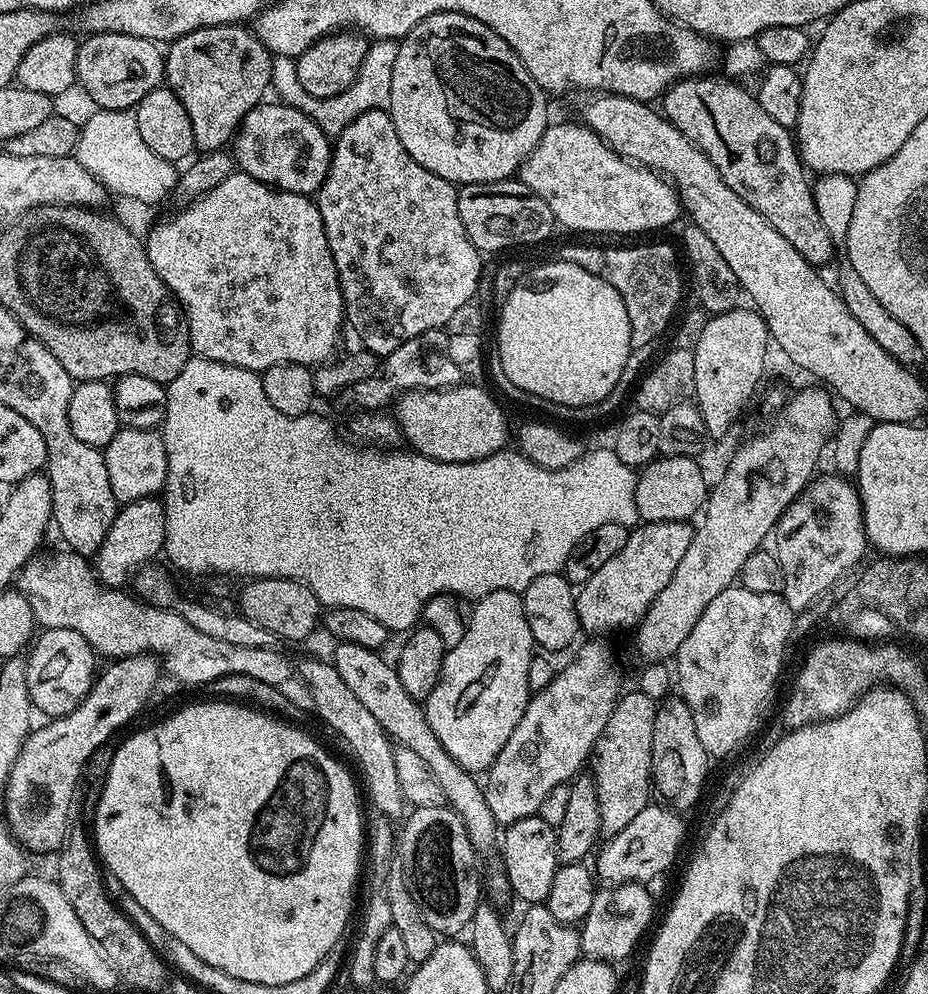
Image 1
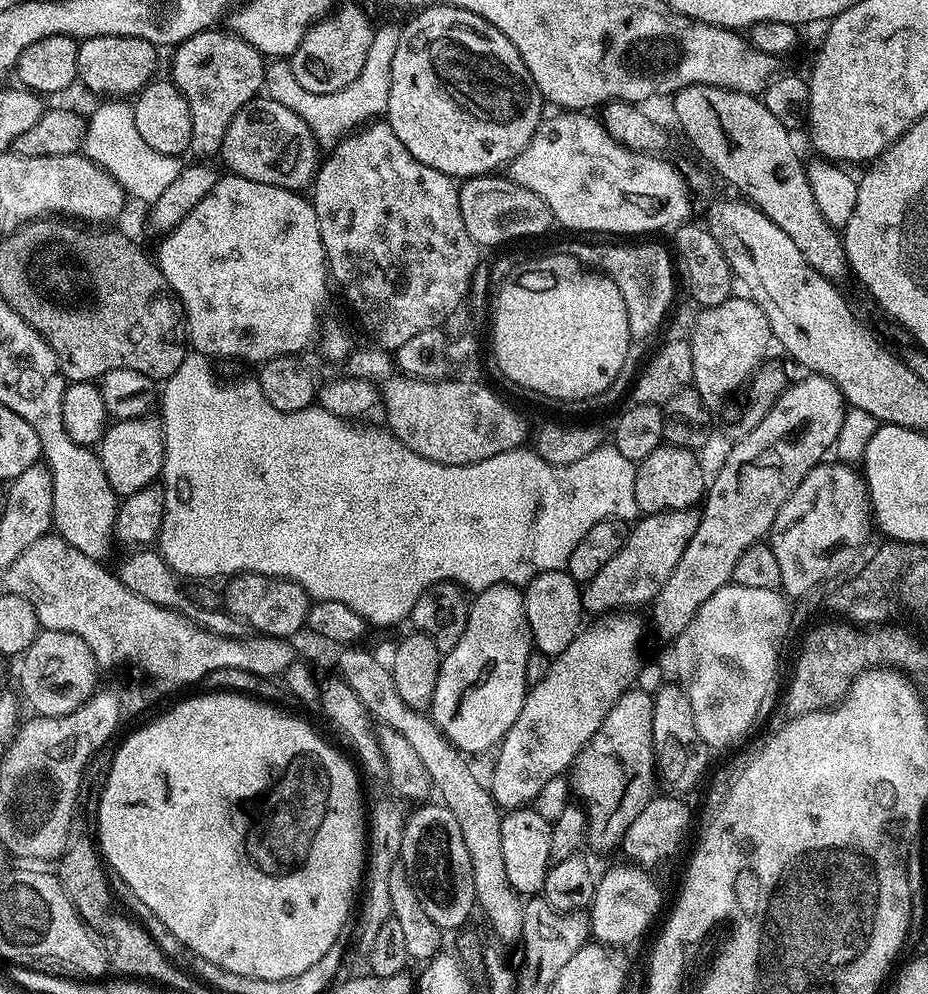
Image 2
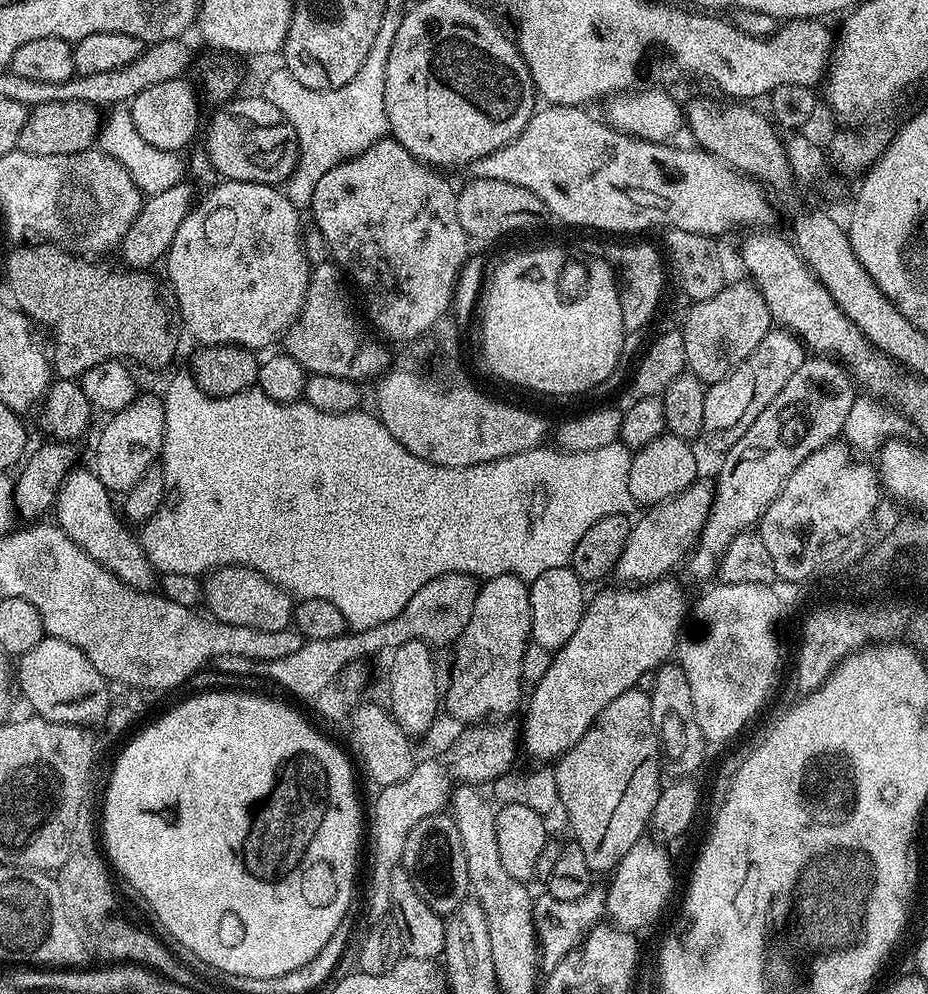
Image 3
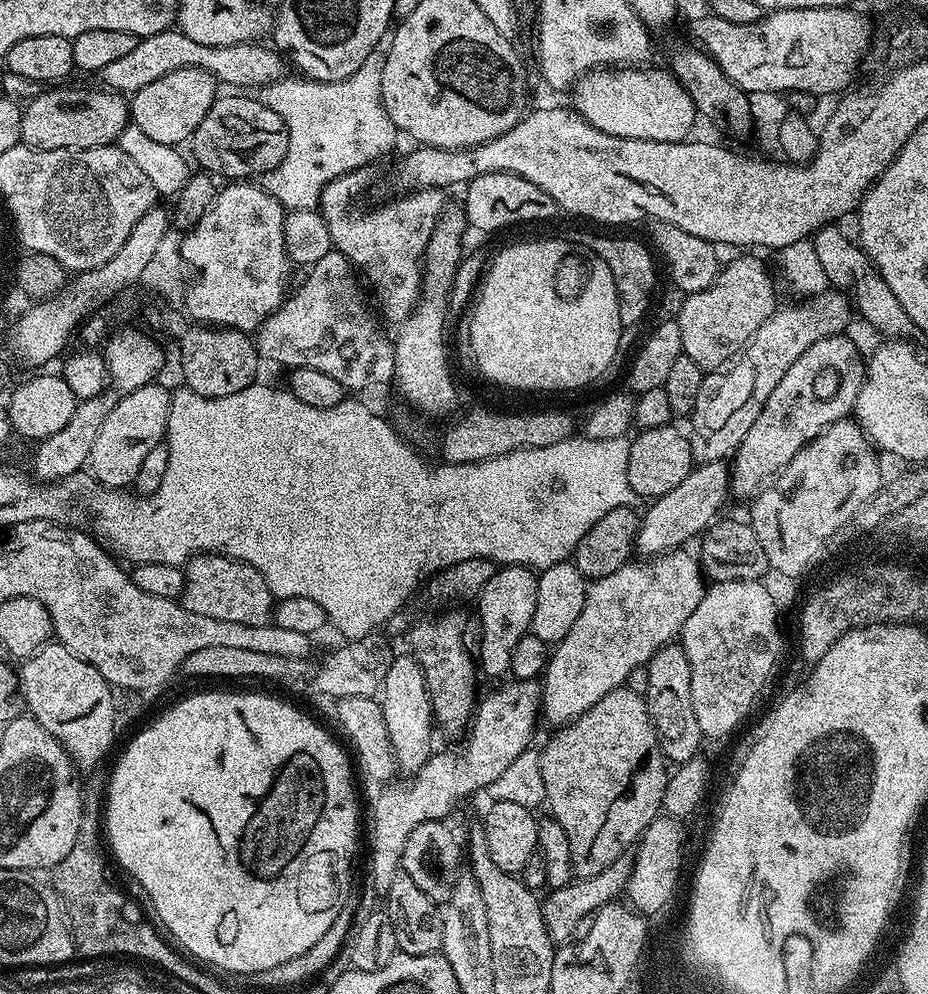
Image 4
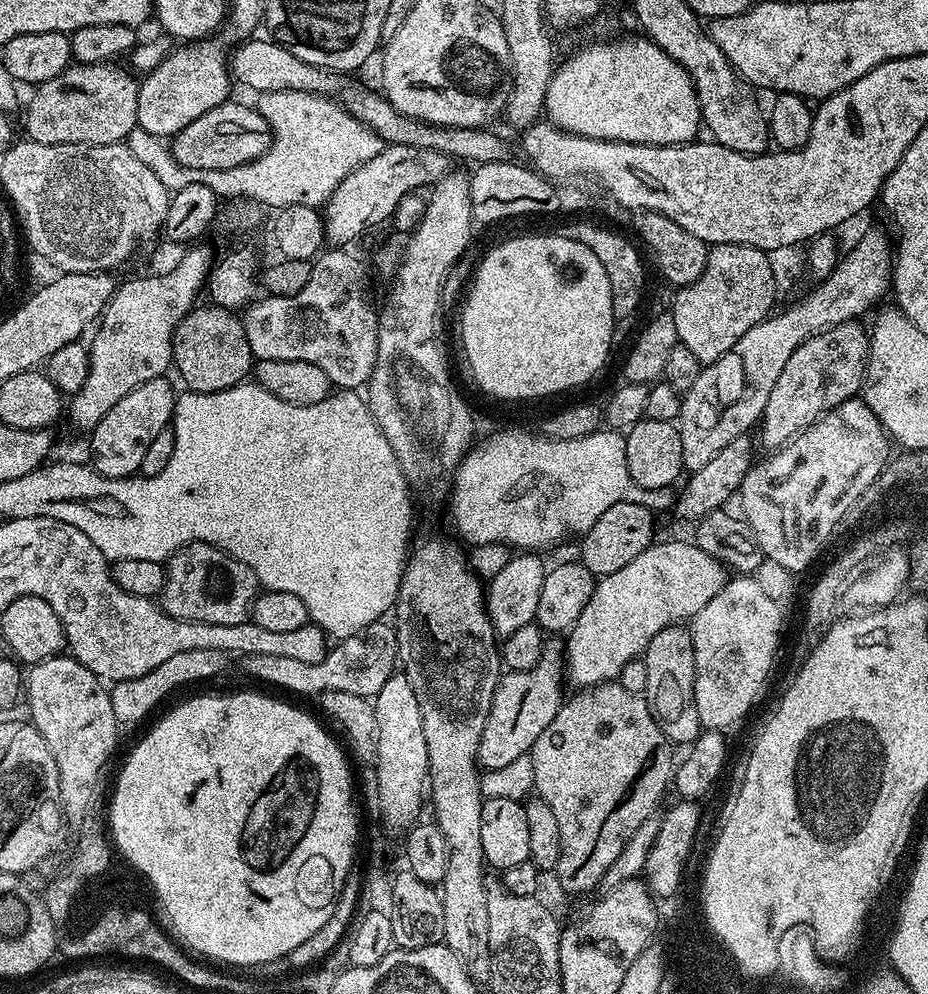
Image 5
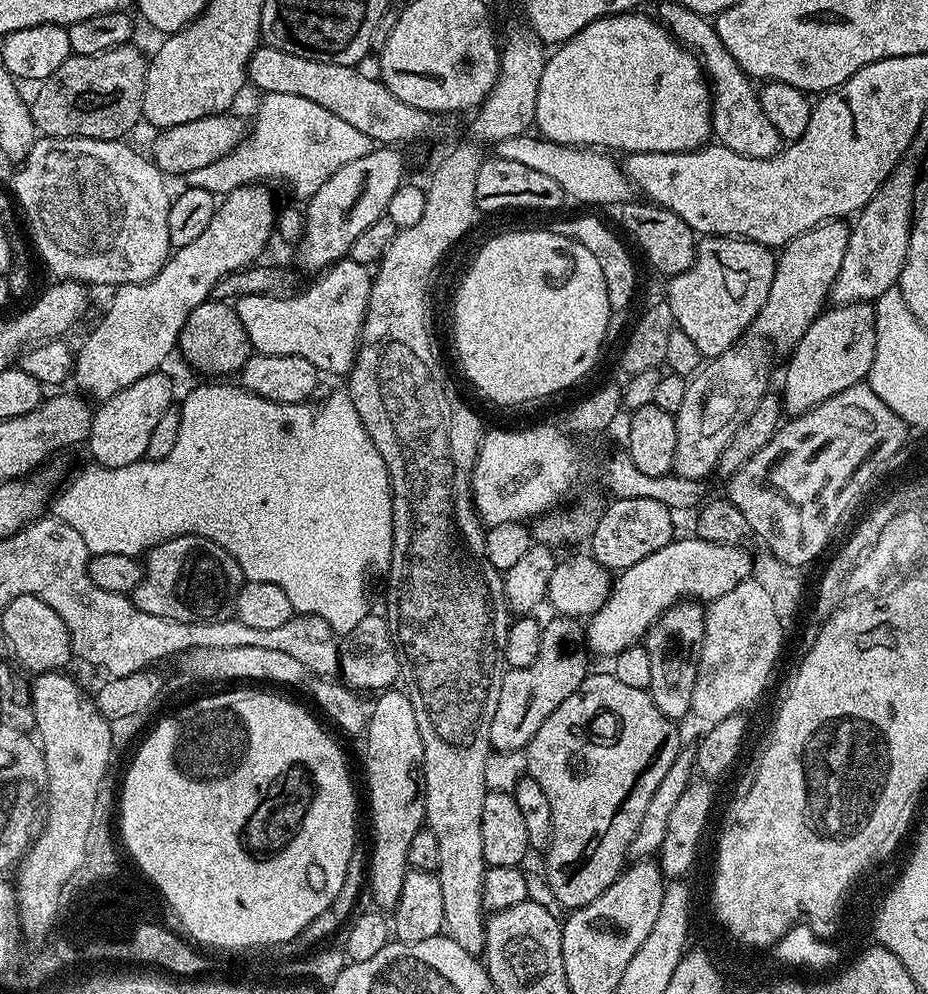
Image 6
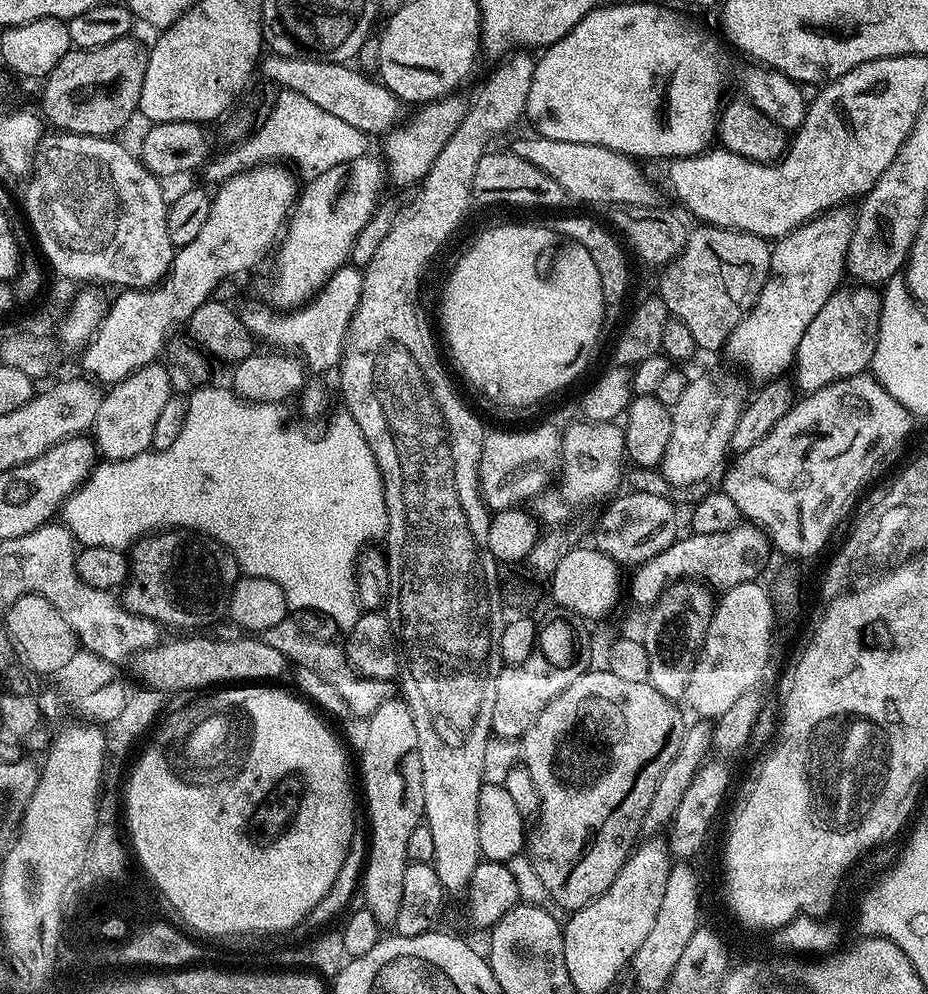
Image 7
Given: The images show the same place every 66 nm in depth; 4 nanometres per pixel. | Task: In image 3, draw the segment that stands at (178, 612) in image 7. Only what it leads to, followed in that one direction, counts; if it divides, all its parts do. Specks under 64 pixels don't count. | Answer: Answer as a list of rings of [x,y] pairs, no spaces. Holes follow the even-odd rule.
[[[242,564],[218,568],[203,581],[203,587],[203,603],[217,620],[234,626],[250,626],[254,630],[282,630],[293,623],[292,593],[267,580],[258,570],[246,568]]]

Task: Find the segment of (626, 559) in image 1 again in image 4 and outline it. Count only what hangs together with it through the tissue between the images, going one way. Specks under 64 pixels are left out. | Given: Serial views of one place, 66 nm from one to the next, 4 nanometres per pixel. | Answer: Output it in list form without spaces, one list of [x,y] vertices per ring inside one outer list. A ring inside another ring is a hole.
[[[706,460],[697,463],[690,474],[682,481],[682,486],[674,486],[670,494],[662,494],[651,501],[652,504],[642,512],[640,532],[636,536],[636,552],[644,558],[660,556],[663,552],[675,552],[683,549],[687,540],[695,541],[708,531],[708,525],[721,515],[720,507],[730,500],[730,468],[723,460]]]

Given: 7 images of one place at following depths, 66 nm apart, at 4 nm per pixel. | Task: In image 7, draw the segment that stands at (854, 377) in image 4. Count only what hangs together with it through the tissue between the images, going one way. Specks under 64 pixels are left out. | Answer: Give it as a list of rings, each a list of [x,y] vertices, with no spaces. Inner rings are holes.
[[[872,286],[848,287],[836,289],[830,302],[818,310],[814,322],[806,326],[802,342],[798,342],[794,378],[801,393],[817,392],[822,386],[869,371],[879,336],[881,293]]]

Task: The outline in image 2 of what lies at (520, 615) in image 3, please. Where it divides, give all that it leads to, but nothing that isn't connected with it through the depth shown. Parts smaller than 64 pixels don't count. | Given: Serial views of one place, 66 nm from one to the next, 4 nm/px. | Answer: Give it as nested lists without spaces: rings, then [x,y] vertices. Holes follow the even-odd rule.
[[[495,584],[475,593],[468,605],[468,621],[462,638],[454,650],[443,653],[438,682],[434,686],[430,715],[440,731],[455,748],[465,754],[495,749],[522,714],[522,702],[529,690],[526,658],[534,650],[532,631],[526,614],[524,592],[515,584]]]

